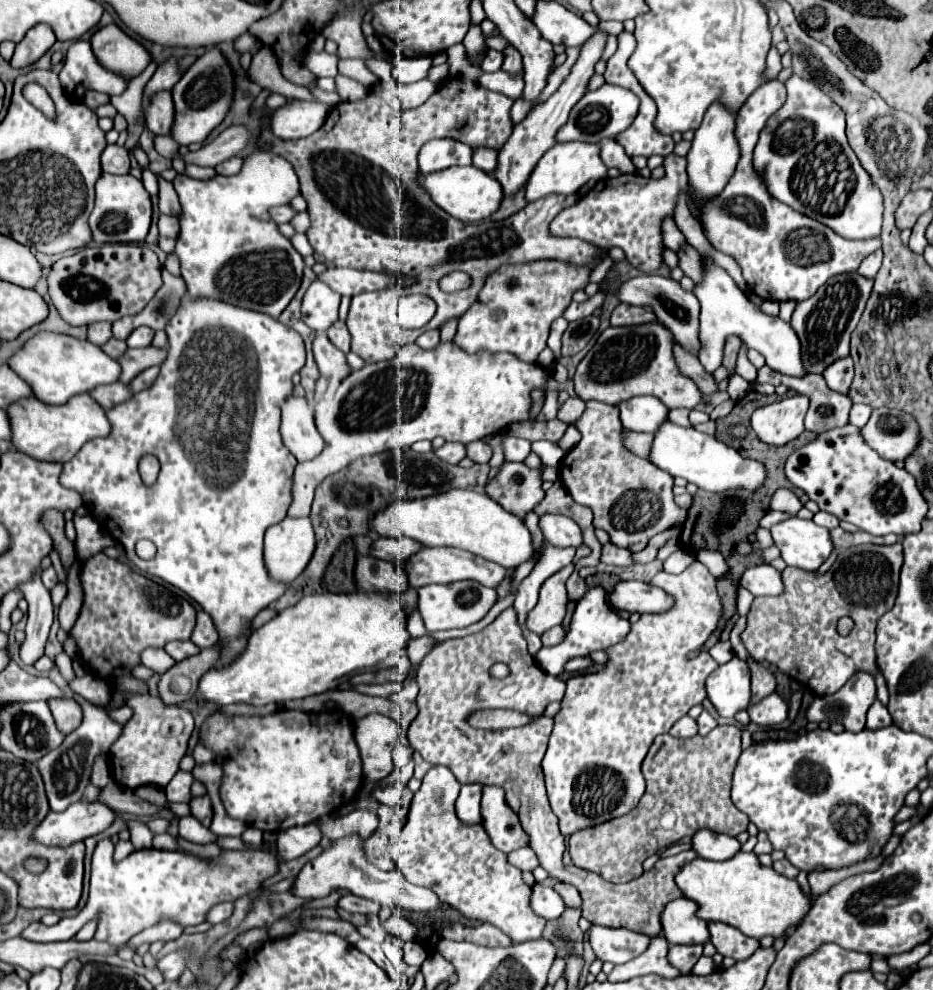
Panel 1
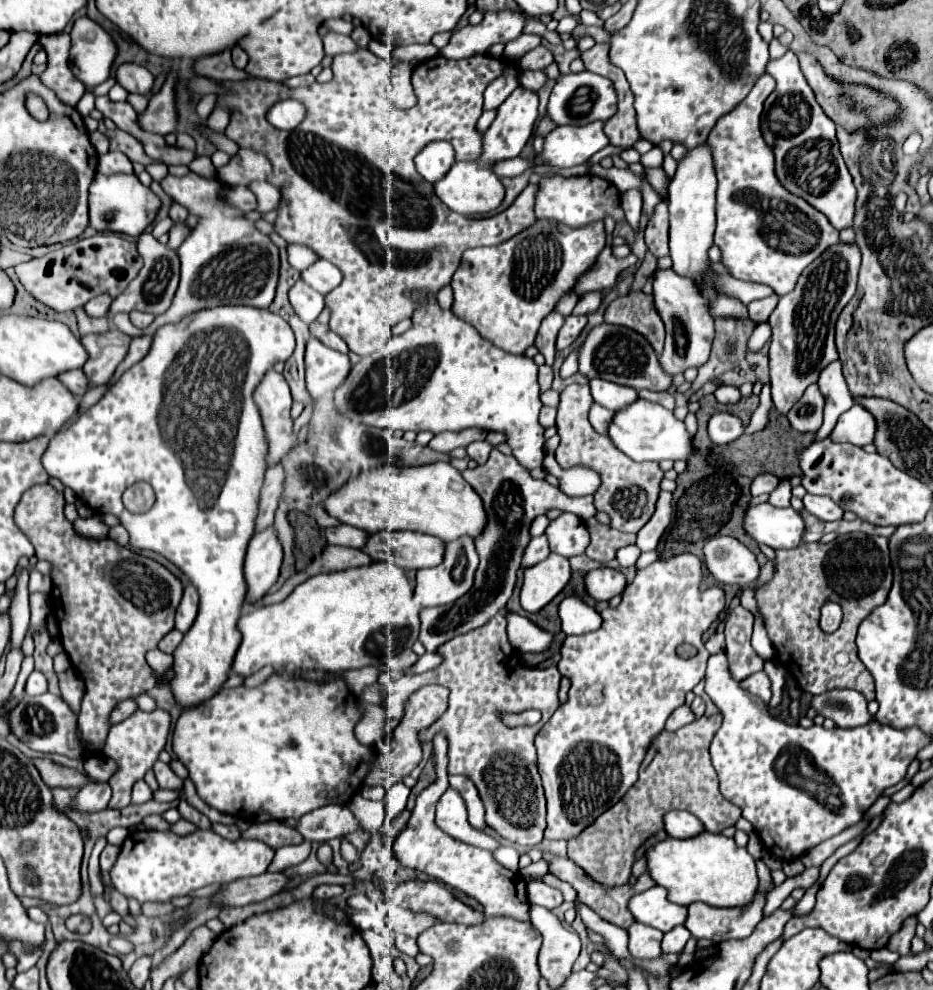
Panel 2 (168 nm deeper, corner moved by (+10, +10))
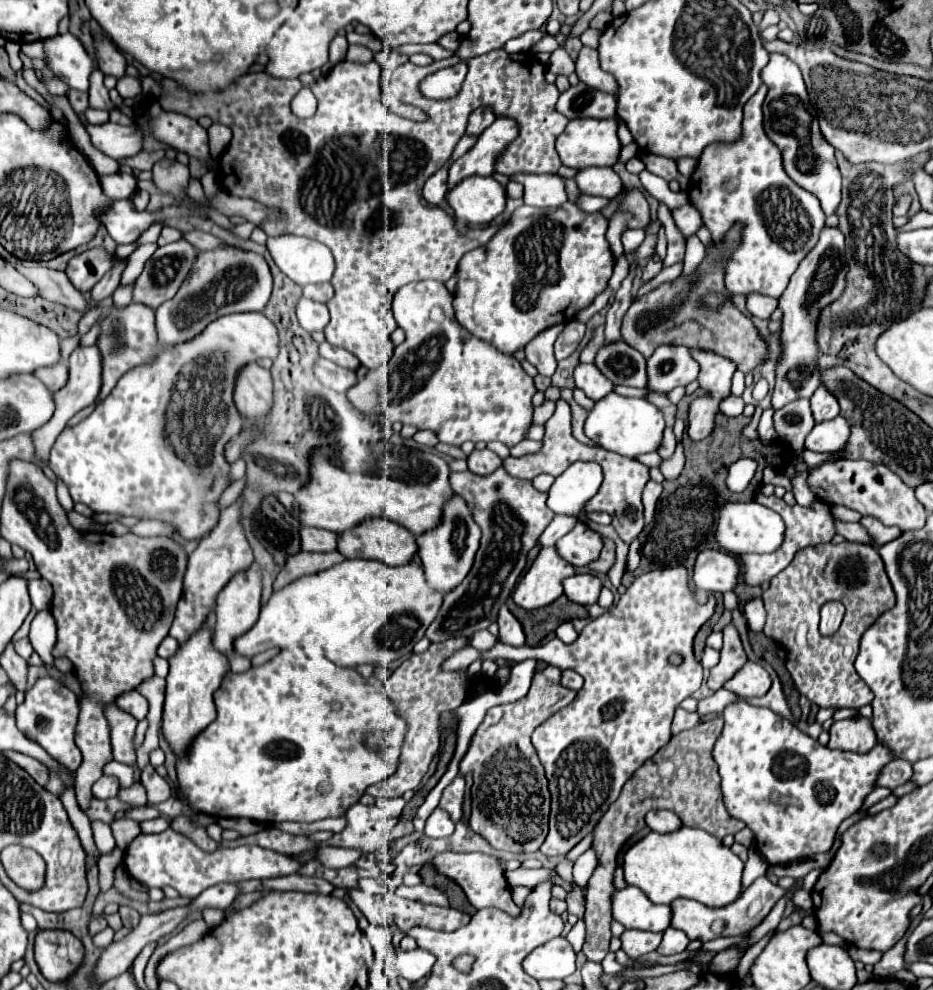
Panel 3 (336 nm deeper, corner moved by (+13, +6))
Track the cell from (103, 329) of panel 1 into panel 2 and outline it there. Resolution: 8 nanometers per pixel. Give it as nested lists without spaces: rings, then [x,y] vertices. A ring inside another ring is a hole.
[[[101,293],[97,297],[93,297],[87,305],[85,305],[85,311],[91,315],[91,317],[105,317],[105,313],[109,311],[109,305],[111,305],[111,295],[109,293]]]

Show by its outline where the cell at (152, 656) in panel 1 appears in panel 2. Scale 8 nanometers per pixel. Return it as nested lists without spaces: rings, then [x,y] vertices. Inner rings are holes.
[[[153,649],[153,651],[147,653],[147,661],[149,661],[151,669],[153,669],[155,673],[159,673],[159,677],[163,677],[163,675],[171,669],[173,657],[167,655],[167,653],[163,653],[163,651],[159,651],[159,649]]]

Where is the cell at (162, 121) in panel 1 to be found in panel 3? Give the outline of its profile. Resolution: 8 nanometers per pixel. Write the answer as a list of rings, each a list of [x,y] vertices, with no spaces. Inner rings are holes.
[[[100,39],[96,41],[96,49],[98,49],[98,67],[104,75],[112,75],[116,79],[122,79],[126,75],[126,59],[124,55],[112,47],[110,41]]]

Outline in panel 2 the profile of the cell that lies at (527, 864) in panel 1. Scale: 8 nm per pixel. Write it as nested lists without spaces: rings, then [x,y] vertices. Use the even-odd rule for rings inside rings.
[[[447,789],[443,793],[443,797],[437,803],[437,817],[435,823],[441,831],[449,833],[453,839],[471,843],[475,847],[493,851],[499,847],[499,843],[495,839],[491,839],[485,833],[479,833],[477,829],[473,829],[465,817],[465,803],[461,801],[461,795],[455,789]]]

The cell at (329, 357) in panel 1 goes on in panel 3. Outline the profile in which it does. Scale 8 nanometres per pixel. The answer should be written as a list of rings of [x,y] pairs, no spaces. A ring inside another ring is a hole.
[[[320,357],[314,363],[314,375],[318,377],[318,381],[322,381],[322,385],[326,385],[328,389],[334,389],[338,393],[344,393],[348,387],[352,387],[356,383],[356,373],[334,365],[332,361],[326,361],[324,357]]]

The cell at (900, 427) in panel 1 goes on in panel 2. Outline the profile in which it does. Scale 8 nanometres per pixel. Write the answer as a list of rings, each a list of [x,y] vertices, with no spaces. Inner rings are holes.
[[[855,403],[849,411],[845,411],[837,425],[831,431],[831,441],[835,443],[851,443],[851,445],[869,445],[875,437],[875,421],[867,409]]]

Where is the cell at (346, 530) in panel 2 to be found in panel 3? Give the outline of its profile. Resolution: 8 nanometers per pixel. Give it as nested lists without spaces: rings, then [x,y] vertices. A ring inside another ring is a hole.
[[[302,527],[302,551],[334,551],[338,547],[338,535],[326,529],[316,527]]]

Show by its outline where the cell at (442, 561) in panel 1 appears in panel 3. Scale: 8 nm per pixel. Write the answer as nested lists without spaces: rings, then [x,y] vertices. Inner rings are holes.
[[[368,519],[356,529],[340,533],[338,551],[348,559],[376,559],[376,561],[384,561],[386,565],[406,565],[416,559],[418,545],[416,545],[416,537],[402,525],[386,519]]]

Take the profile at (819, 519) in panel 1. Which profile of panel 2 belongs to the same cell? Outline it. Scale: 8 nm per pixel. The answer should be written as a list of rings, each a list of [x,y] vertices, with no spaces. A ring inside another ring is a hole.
[[[807,493],[803,497],[803,505],[811,515],[819,517],[821,521],[839,521],[839,519],[843,519],[843,513],[845,513],[837,503],[833,503],[825,495],[809,495]]]

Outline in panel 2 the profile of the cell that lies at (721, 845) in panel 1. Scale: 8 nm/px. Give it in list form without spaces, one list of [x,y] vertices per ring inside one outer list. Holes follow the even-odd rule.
[[[671,811],[671,813],[665,813],[663,823],[665,823],[667,835],[675,837],[675,839],[695,837],[697,833],[703,831],[703,825],[697,823],[697,817],[693,817],[689,811]]]

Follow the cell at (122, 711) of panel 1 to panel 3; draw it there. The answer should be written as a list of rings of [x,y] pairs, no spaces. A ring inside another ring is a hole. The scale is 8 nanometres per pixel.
[[[234,654],[230,660],[230,669],[235,673],[242,673],[250,669],[251,659]]]

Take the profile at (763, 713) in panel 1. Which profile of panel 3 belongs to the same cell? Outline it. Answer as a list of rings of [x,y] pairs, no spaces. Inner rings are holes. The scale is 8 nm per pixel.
[[[748,661],[726,685],[724,689],[740,695],[740,697],[762,697],[770,689],[770,675],[768,671],[758,665]]]

